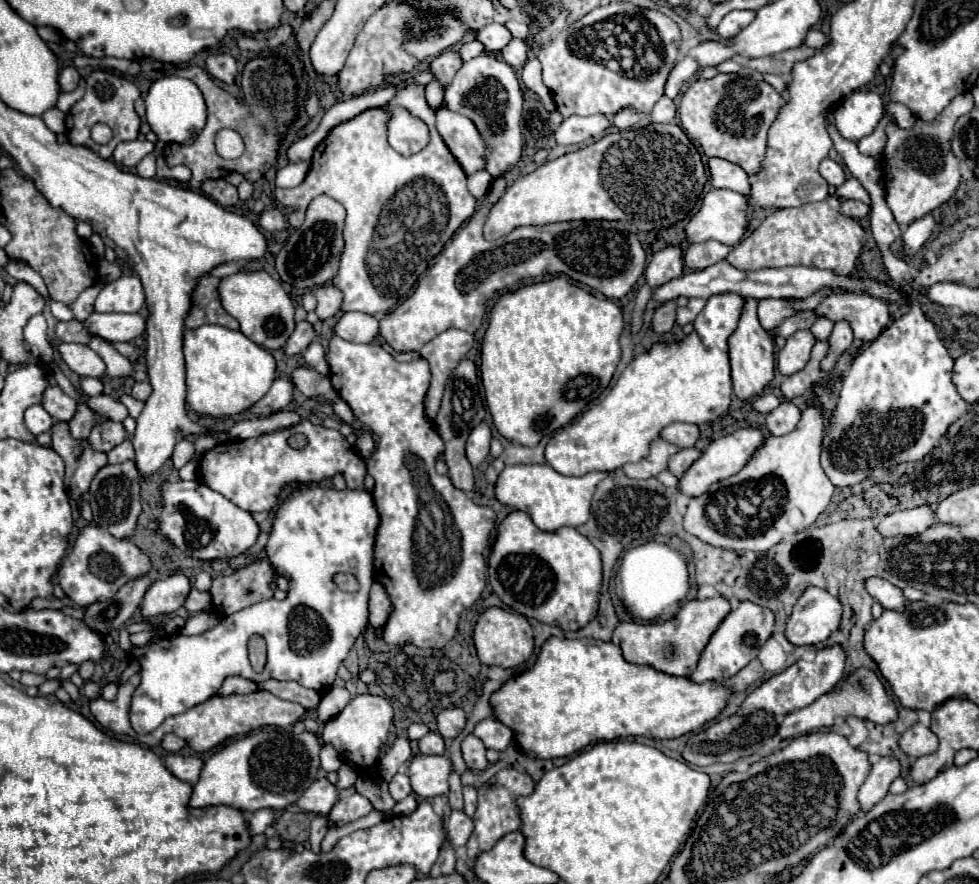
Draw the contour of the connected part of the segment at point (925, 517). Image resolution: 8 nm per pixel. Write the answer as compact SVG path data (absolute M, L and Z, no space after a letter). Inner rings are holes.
M919 506L913 510L903 510L889 514L879 520L877 532L881 536L913 536L927 530L935 520L935 514L929 506Z

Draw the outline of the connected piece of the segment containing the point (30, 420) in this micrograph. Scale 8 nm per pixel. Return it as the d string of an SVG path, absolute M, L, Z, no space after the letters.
M41 404L29 406L25 410L25 426L29 428L29 432L33 432L35 436L41 432L49 432L53 428L55 420L47 414L47 410Z

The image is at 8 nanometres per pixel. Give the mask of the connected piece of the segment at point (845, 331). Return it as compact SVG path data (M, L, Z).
M847 320L837 322L835 328L833 328L833 332L831 332L831 336L829 336L829 346L831 346L831 350L829 350L827 358L825 358L823 364L821 364L823 370L831 370L833 364L835 364L835 360L841 356L843 350L847 350L847 348L851 346L851 342L853 342L851 324L847 324Z

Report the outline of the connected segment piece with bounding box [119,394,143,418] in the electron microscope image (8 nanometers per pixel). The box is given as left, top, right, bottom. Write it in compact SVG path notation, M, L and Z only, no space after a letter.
M123 394L123 396L119 398L119 402L127 406L127 410L129 410L129 414L131 414L133 418L137 418L137 416L141 414L141 410L143 410L143 402L141 402L141 400L135 400L135 398L129 396L129 394Z

